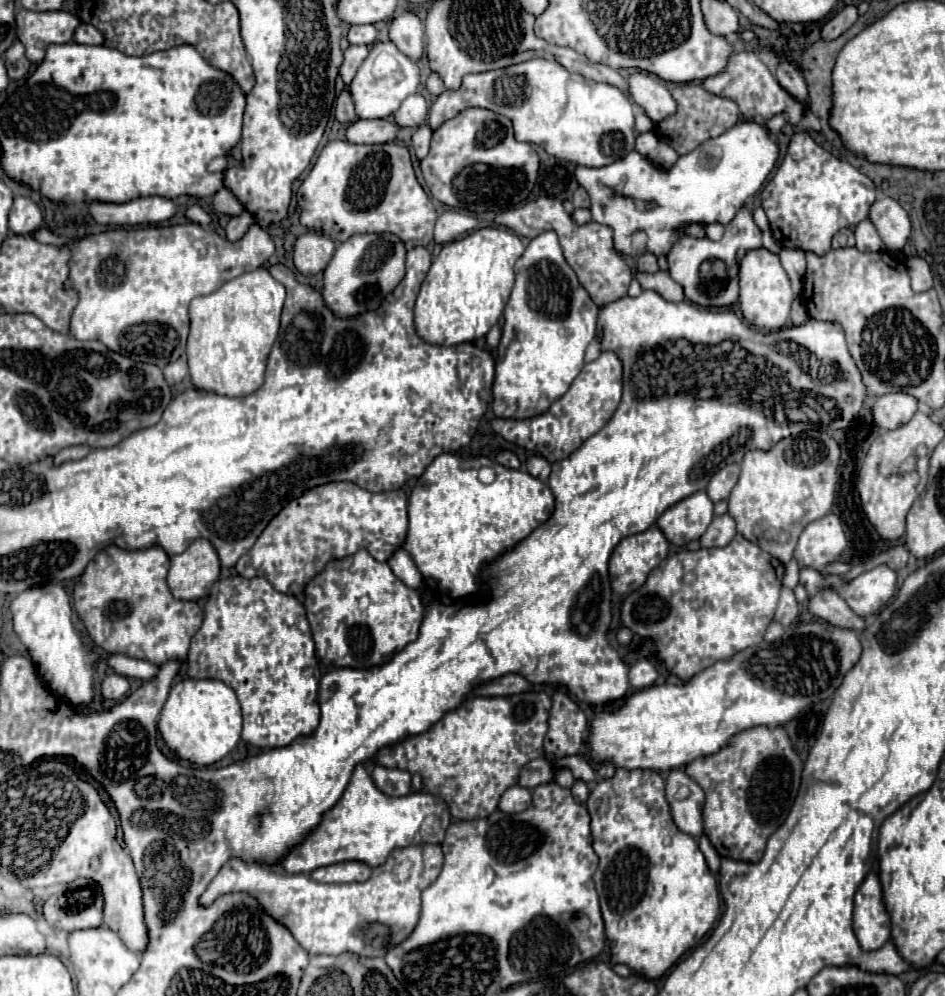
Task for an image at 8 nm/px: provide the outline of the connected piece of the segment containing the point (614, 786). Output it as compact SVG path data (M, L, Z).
M619 768L613 778L601 780L595 786L595 790L591 792L591 796L587 800L587 808L589 808L589 814L591 814L593 848L595 848L597 856L599 856L599 868L597 868L597 874L595 874L595 886L597 886L597 894L599 894L599 900L601 900L601 912L603 912L603 920L605 920L605 934L607 934L609 946L611 946L611 964L625 964L635 974L639 974L643 978L649 978L649 980L661 978L687 950L691 950L695 944L699 944L701 938L713 928L713 924L717 920L717 914L719 914L717 880L711 874L711 870L707 868L705 856L701 854L701 850L697 846L697 840L693 836L681 832L675 826L675 822L671 818L671 810L669 810L667 798L665 798L665 782L663 782L663 778L657 772L653 772L653 770L631 770L629 772L629 770Z

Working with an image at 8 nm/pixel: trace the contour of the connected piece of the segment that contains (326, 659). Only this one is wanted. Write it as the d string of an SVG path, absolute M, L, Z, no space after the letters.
M357 550L357 554L331 560L321 574L307 582L303 606L313 632L317 658L325 666L337 668L371 668L389 662L397 650L401 650L405 644L417 638L423 620L421 594L405 586L391 572L387 562L377 562L367 550Z

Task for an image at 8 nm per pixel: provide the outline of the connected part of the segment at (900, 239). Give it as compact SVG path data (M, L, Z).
M889 196L875 200L873 206L869 208L869 220L873 222L877 234L881 236L889 252L903 250L911 234L911 222L907 212L899 206L897 200Z

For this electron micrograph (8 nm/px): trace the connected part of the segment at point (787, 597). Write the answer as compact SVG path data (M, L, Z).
M783 586L781 600L779 600L779 606L777 606L777 612L775 612L775 620L781 622L783 626L789 626L797 620L797 616L799 616L799 604L793 596L793 590Z

